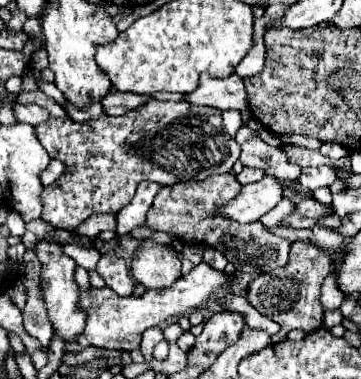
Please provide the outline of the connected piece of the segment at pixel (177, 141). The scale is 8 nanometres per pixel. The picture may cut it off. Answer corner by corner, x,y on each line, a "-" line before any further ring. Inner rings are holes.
35,90
35,92
21,92
19,96
17,96
17,102
31,102
31,104
39,104
39,106
45,106
47,110
49,110
49,120
45,122
45,124
39,124
37,128
35,128
35,132
37,132
37,138
39,138
39,142
43,144
43,148
49,152
49,156
51,158
59,158
61,162
65,162
65,172
55,180
55,184
49,184
49,186
45,186
43,188
43,192
41,192
41,200
43,200
43,214
41,214
41,218
45,220
45,222
49,222
51,226
55,226
55,228
63,228
63,230
75,230
81,222
85,222
91,214
105,214
105,212
119,212
123,206
127,206
129,202
131,202
131,198
133,198
133,194
135,194
135,190
137,190
137,184
141,182
141,180
151,180
151,182
157,182
157,184
161,184
161,186
171,186
171,184
177,184
177,182
187,182
187,180
205,180
205,178
209,178
209,176
213,176
213,174
225,174
225,172
229,172
231,168
233,168
233,164
237,162
237,158
239,158
239,144
235,142
235,134
237,134
237,130
241,128
241,124
243,124
243,118
241,118
241,112
237,112
237,110
227,110
227,112
219,112
217,108
211,108
211,106
191,106
191,102
159,102
159,100
151,100
151,102
147,102
147,104
143,104
143,106
139,106
139,108
135,108
135,110
129,110
127,114
123,114
123,116
103,116
103,118
97,118
97,120
93,120
93,122
83,122
83,124
79,124
79,122
73,122
67,114
65,114
65,110
53,100
53,98
49,98
47,94
43,94
41,90

